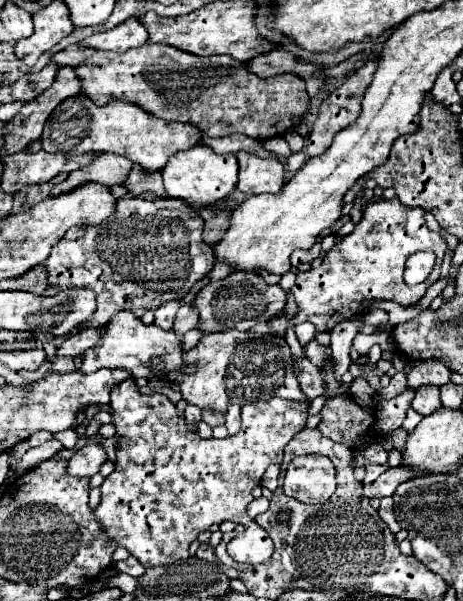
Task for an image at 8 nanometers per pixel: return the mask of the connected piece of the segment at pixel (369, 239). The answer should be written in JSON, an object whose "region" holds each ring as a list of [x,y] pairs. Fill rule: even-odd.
{"region":[[[396,197],[372,201],[366,205],[362,221],[354,231],[342,237],[342,241],[324,255],[318,267],[296,273],[296,283],[292,287],[292,295],[298,303],[296,323],[308,319],[316,325],[316,331],[332,331],[340,321],[364,313],[366,303],[372,299],[392,299],[400,305],[416,303],[426,289],[438,281],[444,251],[446,241],[426,227],[424,209],[402,205]],[[418,251],[434,251],[436,265],[424,283],[406,285],[402,277],[406,261]]]}

